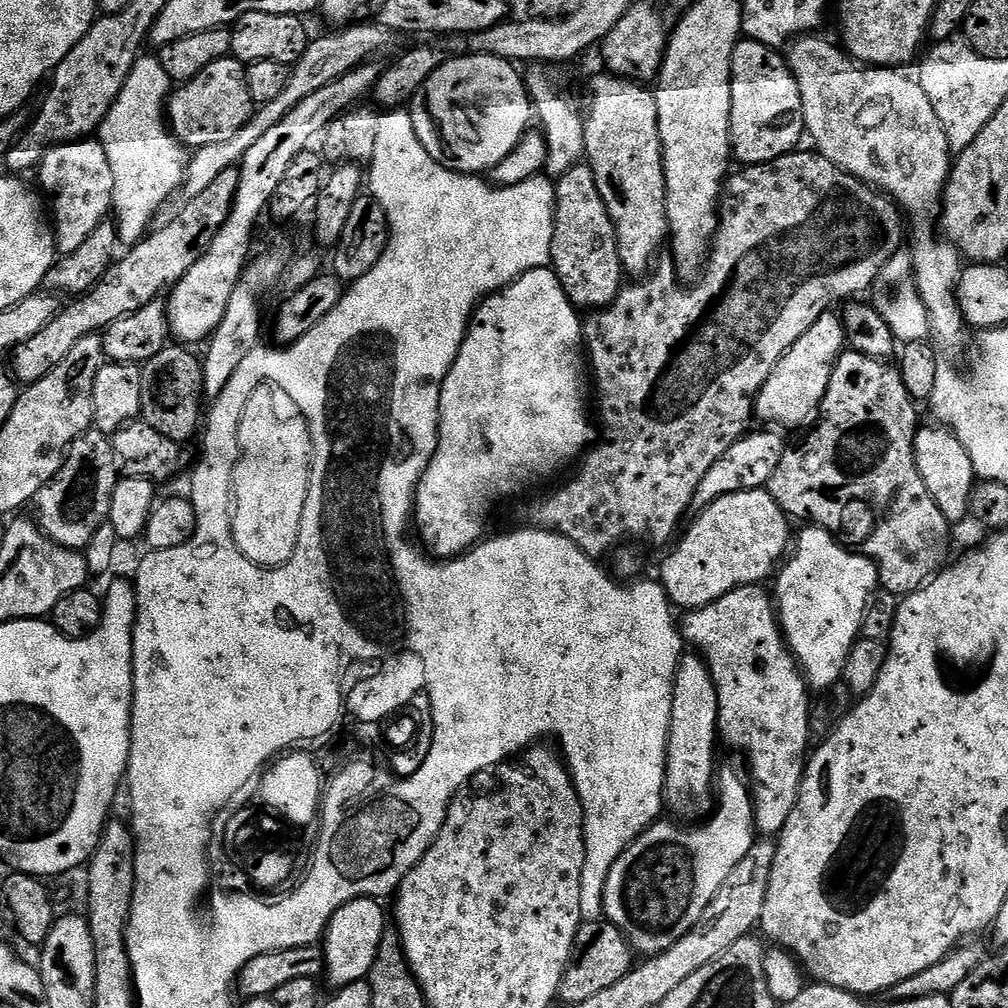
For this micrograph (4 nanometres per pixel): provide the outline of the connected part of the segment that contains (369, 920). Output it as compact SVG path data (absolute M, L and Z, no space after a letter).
M376 898L351 900L332 915L328 930L322 937L324 971L326 980L329 980L332 986L341 988L363 980L374 966L374 958L378 954L378 946L382 942L382 934L386 927L380 904L381 901Z

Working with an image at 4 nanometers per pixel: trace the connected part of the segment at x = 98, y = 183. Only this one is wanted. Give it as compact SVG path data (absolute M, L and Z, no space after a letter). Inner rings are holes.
M85 138L52 145L42 158L38 175L38 188L50 209L54 225L57 253L69 256L74 254L74 250L82 250L82 242L86 242L86 238L90 238L90 234L94 234L113 211L113 171L99 139Z

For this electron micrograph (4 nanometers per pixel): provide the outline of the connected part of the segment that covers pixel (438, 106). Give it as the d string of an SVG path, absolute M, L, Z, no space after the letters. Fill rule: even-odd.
M471 55L460 56L457 60L445 59L424 83L424 104L413 103L410 111L418 142L426 146L426 154L430 154L434 162L451 172L488 174L499 166L502 158L506 158L506 154L510 154L524 133L529 131L531 124L528 123L534 120L534 105L525 85L525 77L516 73L517 65L511 59L495 55Z

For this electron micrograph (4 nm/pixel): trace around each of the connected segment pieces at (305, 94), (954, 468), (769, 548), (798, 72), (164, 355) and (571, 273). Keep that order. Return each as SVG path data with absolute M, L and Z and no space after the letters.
M356 22L351 26L341 27L339 30L333 31L336 32L333 36L320 36L317 40L315 37L309 43L306 54L302 54L300 61L291 69L286 86L283 87L282 94L278 94L278 98L263 105L252 119L246 122L246 126L242 126L242 130L238 130L238 134L234 134L234 138L228 138L226 142L218 142L214 146L195 149L187 161L187 172L180 188L156 213L155 227L170 226L170 222L174 222L174 218L178 218L178 214L182 214L182 210L186 210L186 206L190 202L194 202L194 198L198 198L198 194L203 194L214 183L214 178L218 178L218 174L222 174L222 170L237 167L244 159L246 150L250 150L250 146L254 146L254 142L258 142L258 138L262 138L262 134L266 134L266 130L270 130L270 126L278 126L278 122L282 122L282 118L286 118L286 114L290 114L290 110L294 110L294 106L298 106L298 102L302 102L302 98L310 98L310 94L314 94L314 90L322 90L322 86L330 86L330 82L342 78L342 74L354 70L359 64L375 57L372 55L379 48L386 47L391 40L394 40L394 34L388 28L383 28L378 22L360 23Z
M917 427L914 438L914 458L918 466L918 474L922 474L922 482L926 482L926 490L934 502L938 502L938 510L948 520L949 525L956 526L963 516L969 515L972 507L972 492L976 489L978 477L970 454L966 454L966 446L958 442L958 438L947 428Z
M750 488L747 492L726 494L697 516L700 517L689 526L688 533L675 541L676 549L665 558L664 565L660 568L660 576L658 575L659 583L663 584L669 600L677 609L705 608L728 592L733 592L735 588L763 585L763 580L768 575L769 579L789 555L790 517L780 509L778 502L774 502L774 498L764 488Z
M805 34L795 37L795 39L787 45L786 59L788 61L788 69L791 70L792 76L798 84L798 94L802 98L804 126L810 140L812 136L813 142L816 143L813 144L815 151L819 152L821 156L825 156L830 162L834 162L834 166L838 166L842 171L848 172L855 180L860 180L863 184L869 184L869 186L875 188L876 191L883 192L885 196L889 196L891 200L895 200L897 205L906 213L911 228L910 244L912 240L912 245L910 245L910 251L912 254L912 279L916 286L916 293L922 298L922 306L926 306L926 310L928 311L928 331L931 339L934 341L935 347L943 350L943 348L956 348L959 344L966 343L970 332L964 323L964 315L956 301L956 287L960 281L960 274L962 271L960 249L957 245L948 243L947 239L941 238L939 235L936 237L935 234L932 233L932 224L934 228L934 221L937 219L938 213L942 208L941 200L944 195L944 186L948 182L950 151L946 135L943 134L942 123L938 122L938 117L934 114L934 109L930 106L929 99L927 99L922 92L918 80L911 75L910 77L903 76L903 74L900 73L903 71L897 70L896 68L882 68L859 63L853 60L843 47L837 46L837 48L835 48L830 41L823 40L820 34Z
M165 346L158 354L154 354L154 358L150 358L142 366L140 416L143 423L158 430L158 434L166 434L166 438L170 438L175 444L183 445L184 440L190 439L195 434L196 427L198 427L198 432L202 424L200 407L206 403L204 366L201 357L192 353L195 351L184 346L172 347Z
M586 162L576 163L566 174L555 181L556 185L556 225L552 239L552 263L556 276L560 279L562 290L570 303L580 310L599 310L607 308L622 287L622 269L618 258L616 231L612 225L610 214L606 210L606 202L598 194L598 186L594 182L592 168Z

